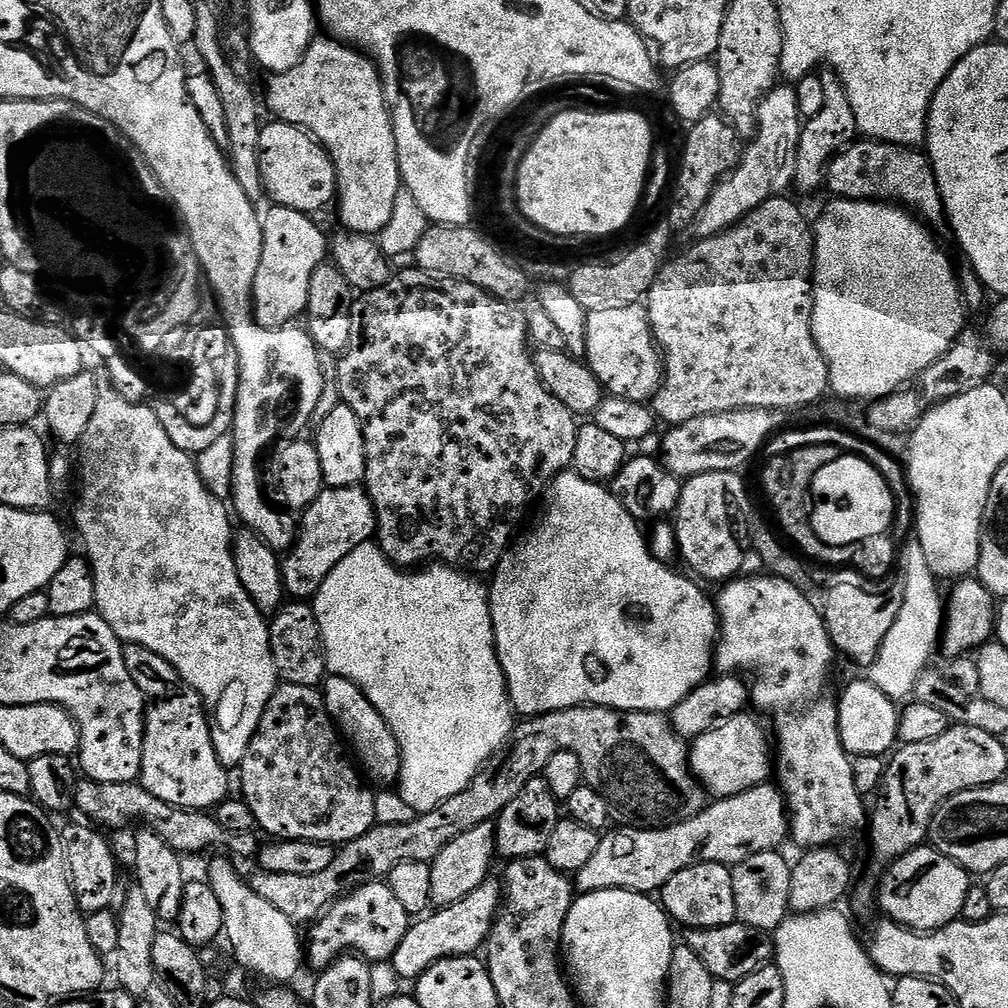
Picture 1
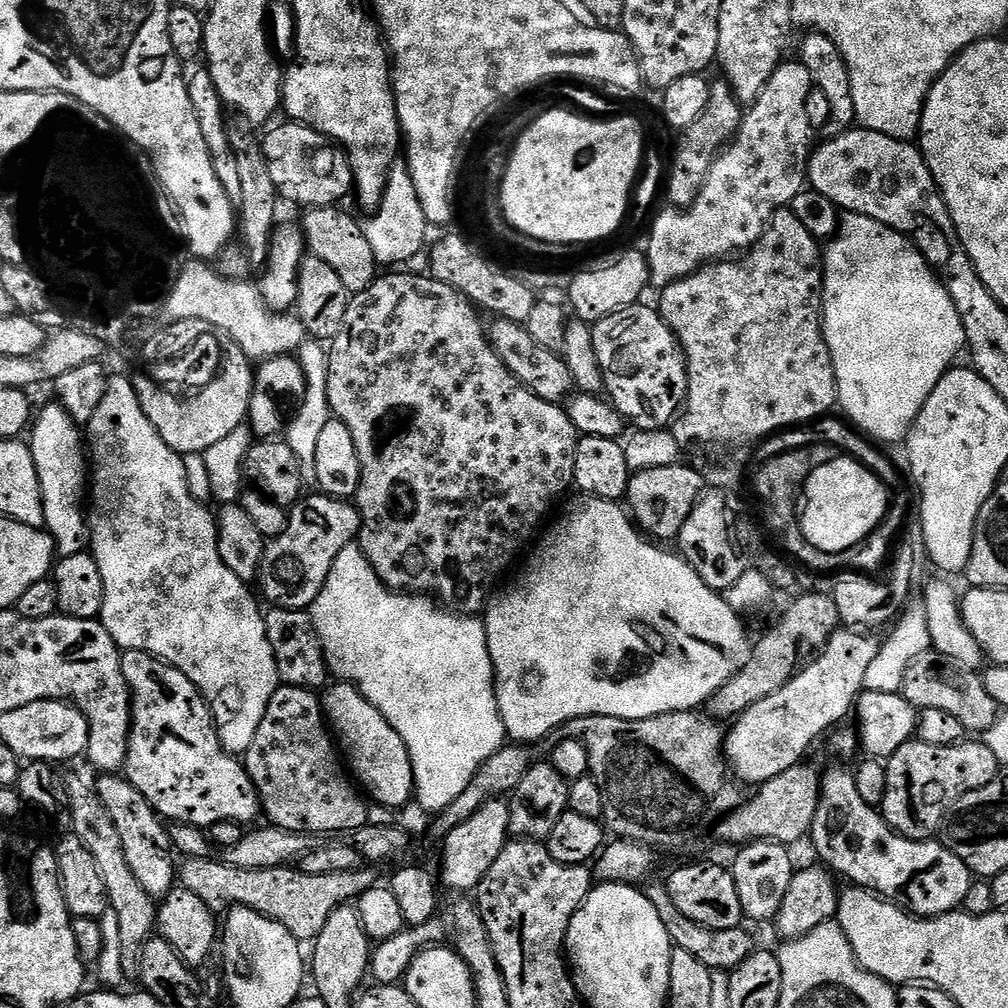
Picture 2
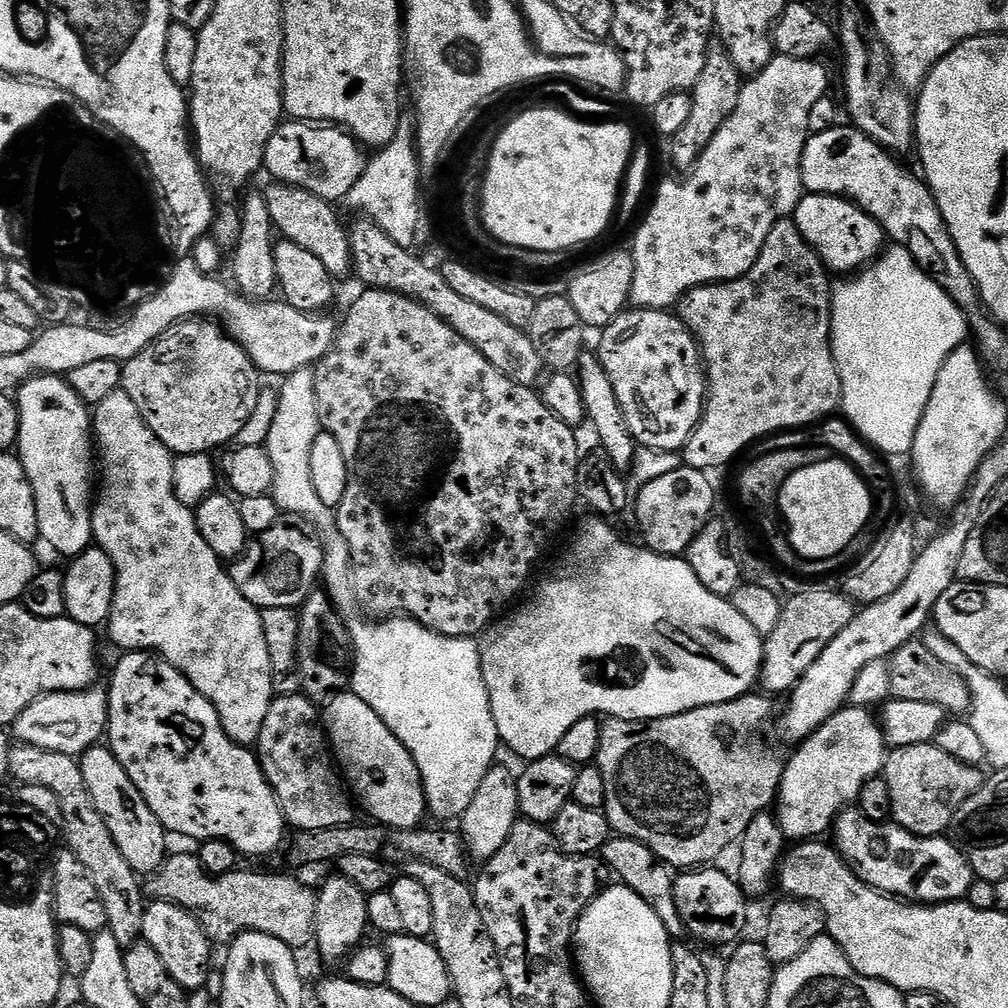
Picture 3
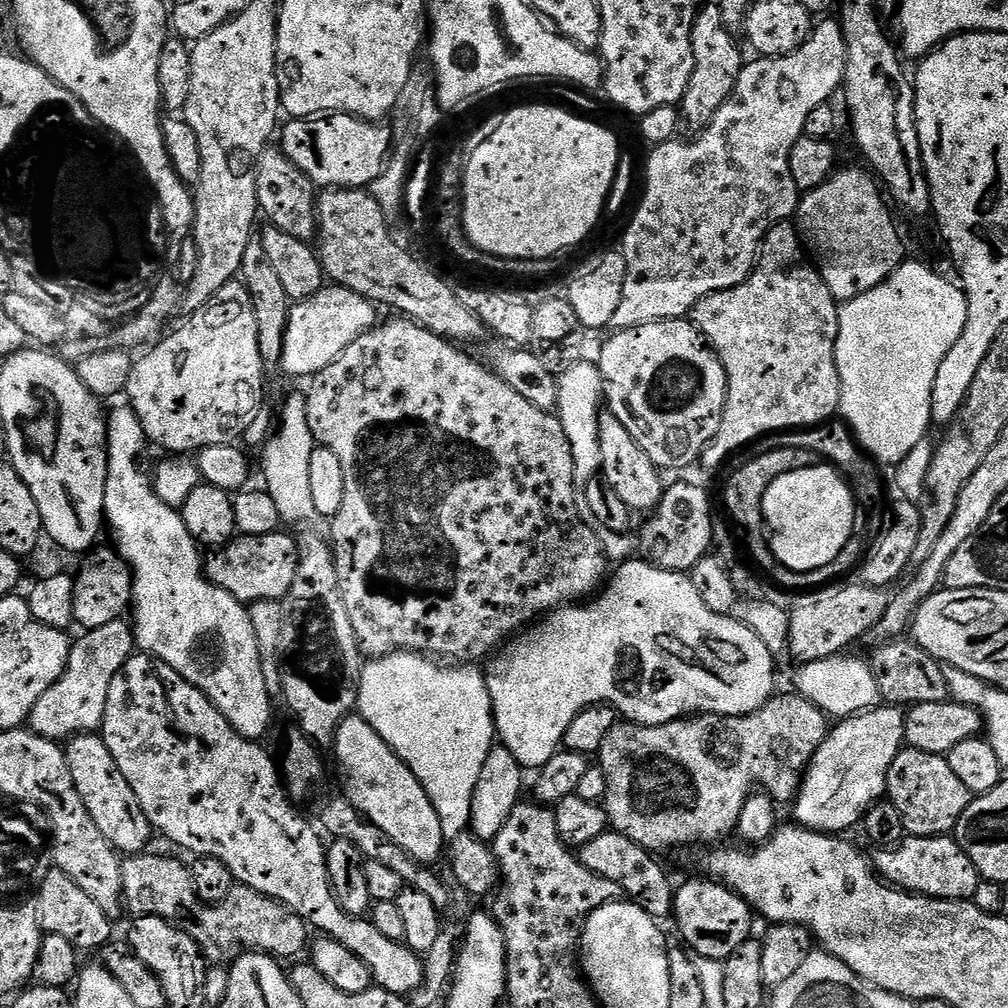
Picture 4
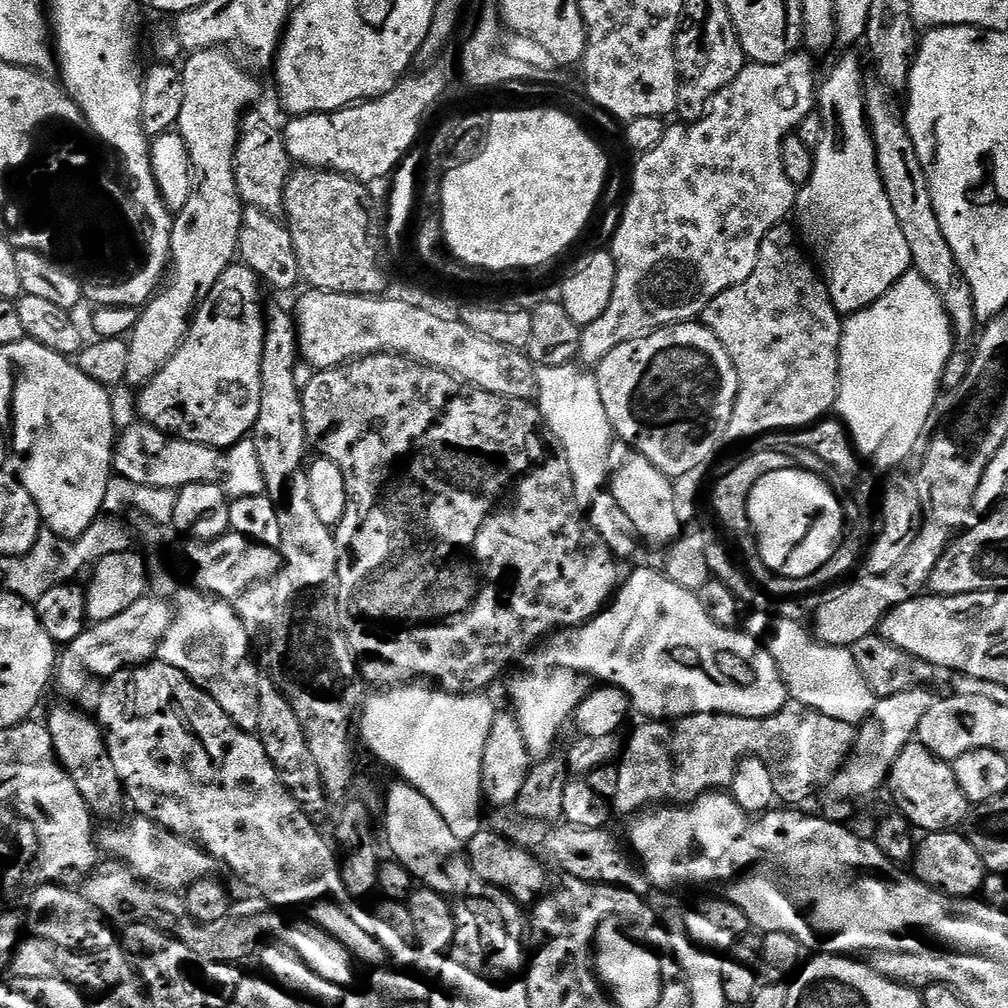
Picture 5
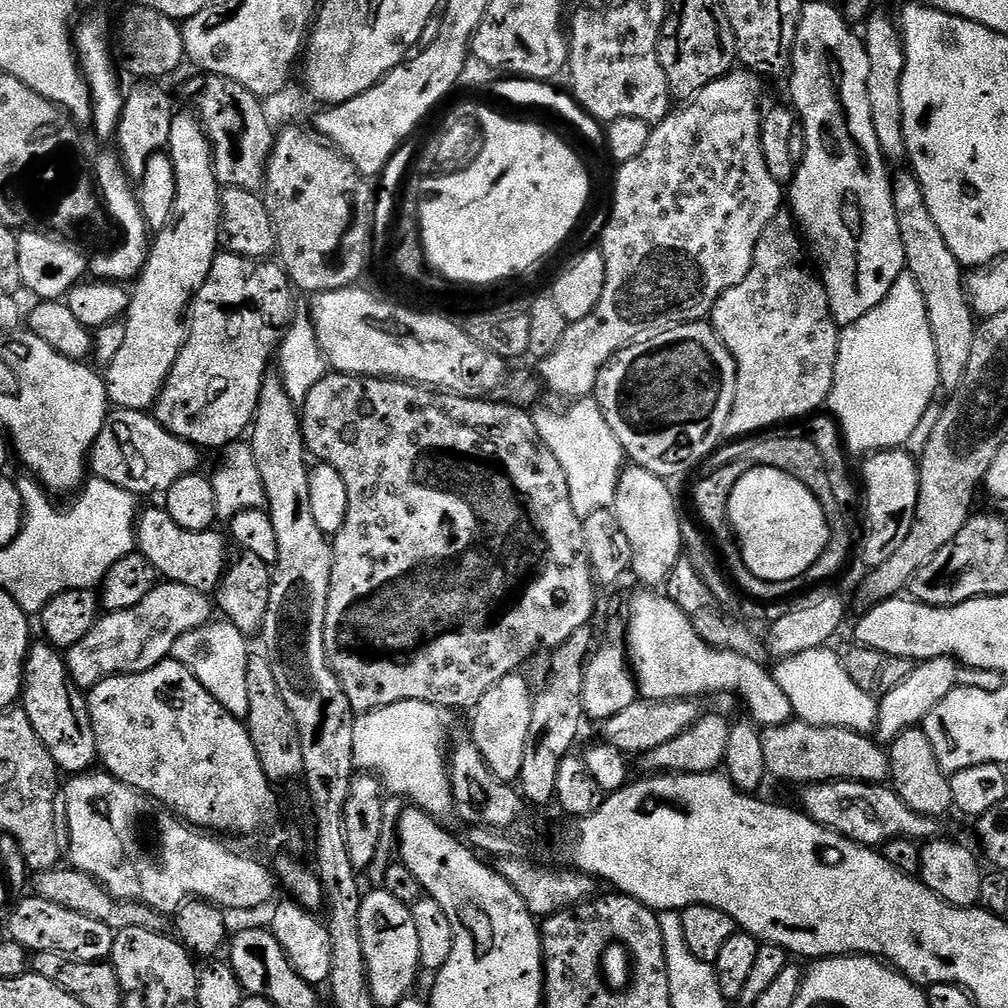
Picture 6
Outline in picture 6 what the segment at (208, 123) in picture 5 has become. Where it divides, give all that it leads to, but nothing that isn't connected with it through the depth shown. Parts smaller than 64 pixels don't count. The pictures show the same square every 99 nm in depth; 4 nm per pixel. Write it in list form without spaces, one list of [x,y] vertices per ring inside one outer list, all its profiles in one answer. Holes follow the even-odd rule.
[[[177,111],[173,115],[166,149],[177,175],[177,197],[174,199],[172,218],[161,232],[155,233],[151,241],[148,261],[144,263],[144,269],[135,281],[136,289],[132,288],[130,292],[131,300],[126,319],[123,321],[126,339],[122,342],[120,353],[114,357],[114,362],[106,365],[108,399],[117,409],[125,408],[135,412],[155,409],[156,399],[164,389],[170,370],[174,370],[174,362],[178,362],[178,354],[182,350],[185,338],[188,337],[186,313],[197,292],[208,280],[212,264],[222,248],[220,242],[222,186],[216,180],[216,167],[212,165],[212,141],[205,125],[191,111],[189,112]]]

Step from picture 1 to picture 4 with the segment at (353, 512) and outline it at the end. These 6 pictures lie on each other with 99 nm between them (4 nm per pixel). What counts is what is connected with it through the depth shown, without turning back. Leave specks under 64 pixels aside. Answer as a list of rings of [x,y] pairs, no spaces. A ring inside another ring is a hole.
[[[277,530],[261,536],[241,536],[209,551],[204,560],[204,574],[209,582],[226,590],[241,604],[250,606],[259,600],[283,601],[284,595],[294,586],[300,565],[300,545],[297,537]]]

